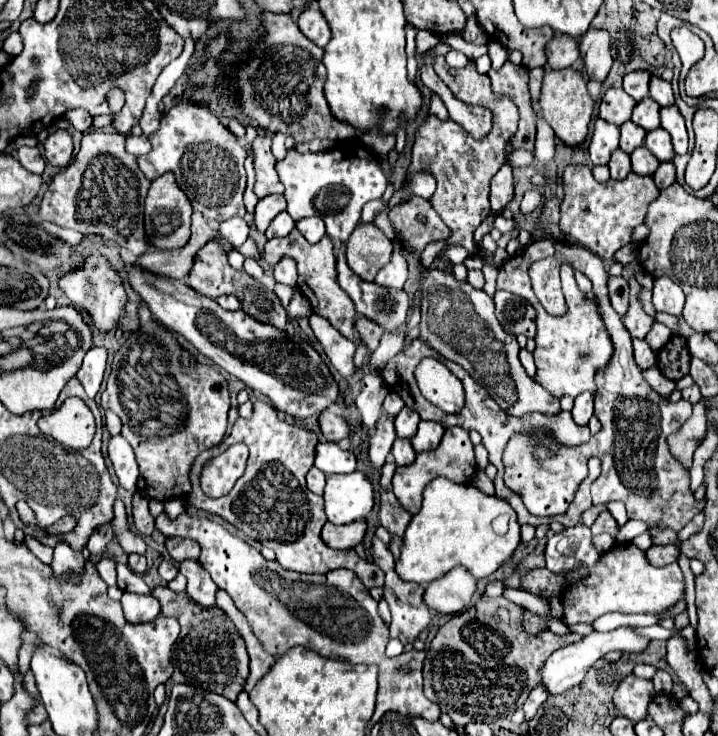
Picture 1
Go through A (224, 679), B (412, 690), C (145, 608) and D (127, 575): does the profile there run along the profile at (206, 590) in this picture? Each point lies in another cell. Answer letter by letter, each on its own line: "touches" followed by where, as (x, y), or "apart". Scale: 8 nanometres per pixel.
A: touches (197, 602)
B: touches (209, 573)
C: apart
D: apart

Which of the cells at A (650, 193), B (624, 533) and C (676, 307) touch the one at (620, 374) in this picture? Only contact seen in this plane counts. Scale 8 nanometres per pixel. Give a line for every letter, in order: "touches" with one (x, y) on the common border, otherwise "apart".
A: touches (584, 247)
B: touches (641, 521)
C: apart

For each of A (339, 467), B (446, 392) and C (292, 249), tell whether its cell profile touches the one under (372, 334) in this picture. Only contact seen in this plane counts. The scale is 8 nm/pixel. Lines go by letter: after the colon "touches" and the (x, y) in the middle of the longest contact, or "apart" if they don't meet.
A: apart
B: apart
C: touches (354, 325)

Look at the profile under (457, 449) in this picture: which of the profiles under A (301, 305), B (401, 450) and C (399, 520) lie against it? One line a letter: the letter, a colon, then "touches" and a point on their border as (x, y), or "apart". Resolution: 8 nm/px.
A: apart
B: touches (408, 464)
C: touches (395, 494)

